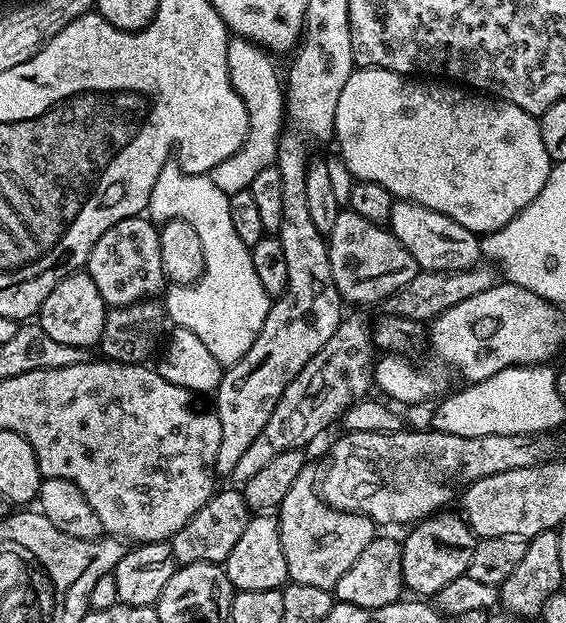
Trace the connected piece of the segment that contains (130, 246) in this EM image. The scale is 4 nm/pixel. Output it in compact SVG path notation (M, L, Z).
M142 215L113 224L92 247L86 272L109 308L124 307L157 296L166 281L157 226Z

